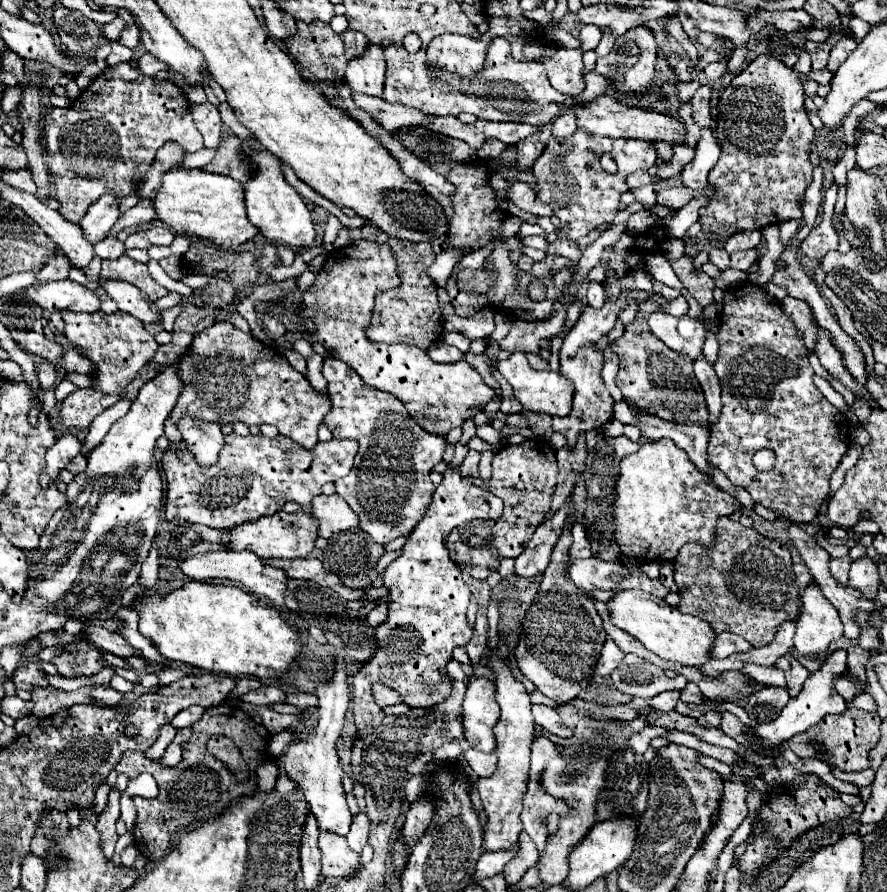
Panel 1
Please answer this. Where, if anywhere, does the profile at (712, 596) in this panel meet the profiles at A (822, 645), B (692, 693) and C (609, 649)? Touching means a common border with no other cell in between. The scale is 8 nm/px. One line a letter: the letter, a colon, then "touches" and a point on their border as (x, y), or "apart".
A: touches (799, 607)
B: apart
C: apart

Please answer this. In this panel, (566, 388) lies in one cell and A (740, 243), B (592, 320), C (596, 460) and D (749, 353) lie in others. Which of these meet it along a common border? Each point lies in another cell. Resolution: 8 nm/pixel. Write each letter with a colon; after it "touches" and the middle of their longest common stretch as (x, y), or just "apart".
A: apart
B: touches (572, 395)
C: apart
D: apart

